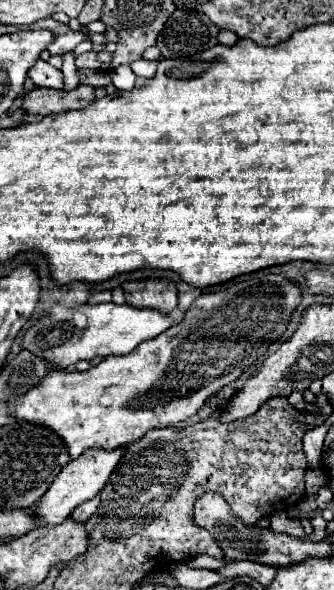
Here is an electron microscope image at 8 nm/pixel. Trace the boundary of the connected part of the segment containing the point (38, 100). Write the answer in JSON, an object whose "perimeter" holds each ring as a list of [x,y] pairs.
{"perimeter":[[[80,84],[72,92],[64,90],[50,90],[50,88],[34,88],[24,96],[22,110],[26,114],[60,114],[60,112],[70,112],[70,110],[82,110],[86,104],[94,102],[94,86]]]}

